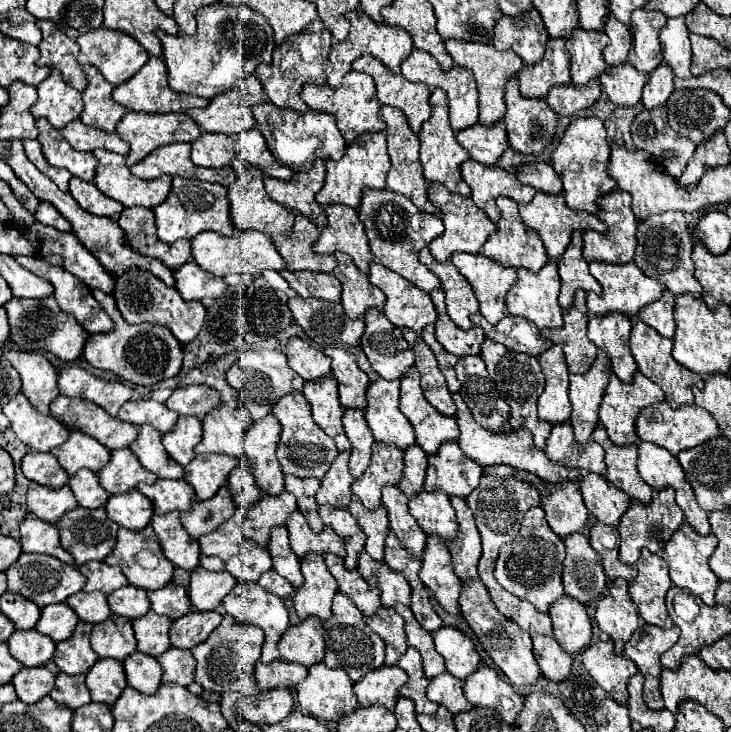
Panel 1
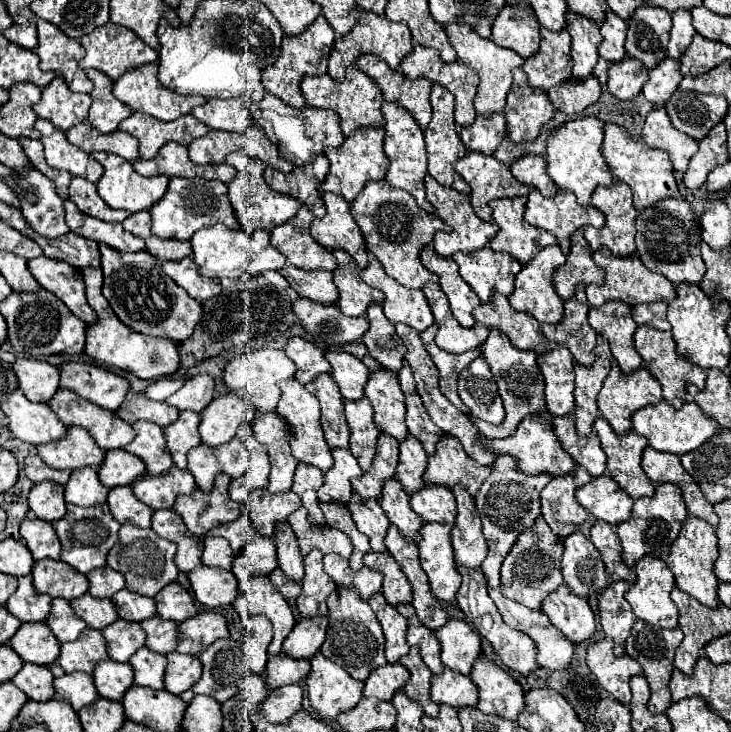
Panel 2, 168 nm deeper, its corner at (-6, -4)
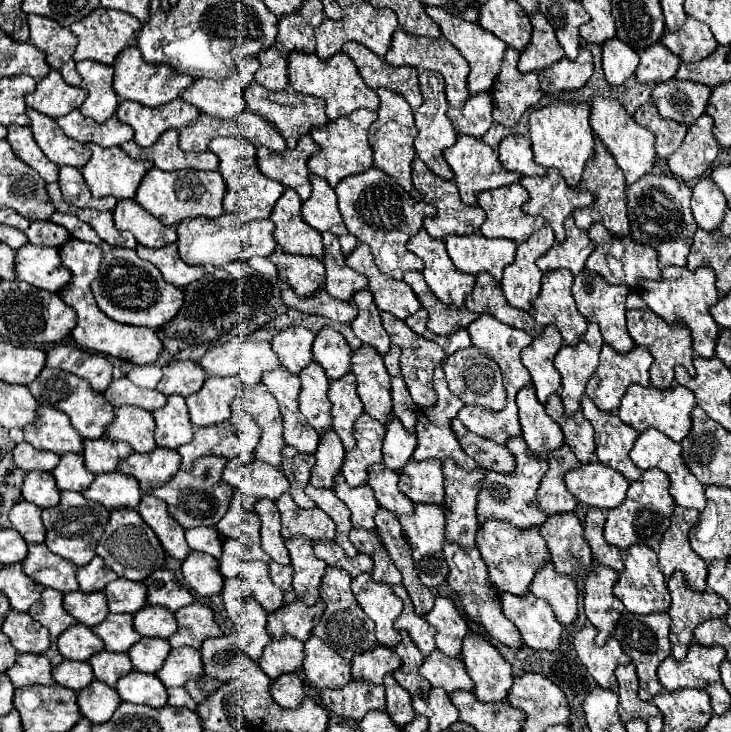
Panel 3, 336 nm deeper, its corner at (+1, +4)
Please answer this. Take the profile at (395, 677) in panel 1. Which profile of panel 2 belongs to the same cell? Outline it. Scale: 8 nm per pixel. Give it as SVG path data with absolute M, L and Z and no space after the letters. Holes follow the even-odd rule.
M400 663L384 665L370 673L364 685L364 697L376 697L380 701L392 701L394 693L408 681L408 669Z

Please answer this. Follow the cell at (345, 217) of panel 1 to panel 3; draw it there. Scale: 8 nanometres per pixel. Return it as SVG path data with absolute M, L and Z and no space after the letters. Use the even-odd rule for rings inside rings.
M311 175L309 179L311 179L313 191L311 191L311 197L303 203L303 209L301 209L303 221L321 233L323 231L335 233L339 237L343 255L349 255L357 247L357 239L343 225L333 187L329 187L329 183L319 175Z

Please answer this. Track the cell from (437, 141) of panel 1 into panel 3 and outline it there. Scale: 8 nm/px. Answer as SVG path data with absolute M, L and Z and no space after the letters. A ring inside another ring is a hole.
M423 71L419 73L419 83L421 83L421 95L423 95L423 105L415 111L415 127L417 127L417 137L415 137L415 151L417 151L417 157L421 161L425 161L425 165L439 177L443 179L453 179L453 171L451 167L447 165L447 161L443 159L443 149L445 147L451 147L455 141L457 141L457 133L449 121L449 117L445 115L449 105L447 105L447 99L445 99L445 81L439 73L435 71Z

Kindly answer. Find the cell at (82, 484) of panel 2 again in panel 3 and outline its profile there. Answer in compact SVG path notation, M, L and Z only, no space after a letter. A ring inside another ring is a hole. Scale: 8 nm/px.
M67 453L67 455L61 455L61 461L59 465L53 469L53 475L57 479L57 487L61 491L69 489L69 491L85 491L95 475L91 475L85 465L83 465L83 457L77 455L77 453Z

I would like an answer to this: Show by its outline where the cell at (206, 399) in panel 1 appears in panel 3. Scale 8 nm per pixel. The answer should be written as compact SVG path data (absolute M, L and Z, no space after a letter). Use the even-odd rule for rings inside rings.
M171 361L163 367L163 377L157 383L157 391L163 395L191 395L193 391L199 391L199 387L205 381L205 371L199 371L199 365L195 361Z

